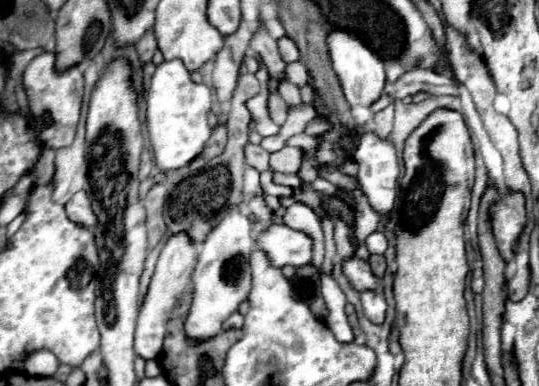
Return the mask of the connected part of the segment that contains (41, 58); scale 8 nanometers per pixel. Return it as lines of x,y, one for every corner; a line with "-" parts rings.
43,52
27,64
27,68
23,72
23,86
27,90
29,108
31,108
33,116
41,116
43,112
47,112
53,120
53,126
41,128
39,138
41,138
43,146
47,146
51,150
71,146
75,140
75,130
77,130
79,110
81,110
81,100
83,100
83,74
79,72
79,68
71,66
63,72
57,72
55,54

